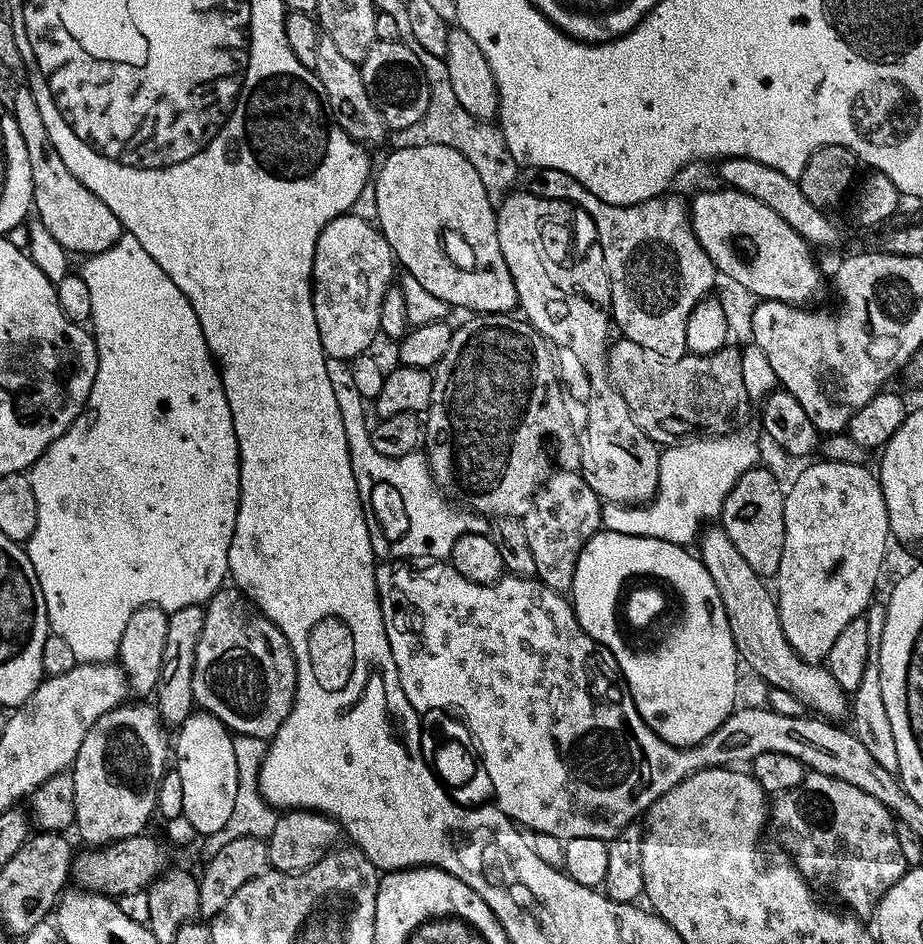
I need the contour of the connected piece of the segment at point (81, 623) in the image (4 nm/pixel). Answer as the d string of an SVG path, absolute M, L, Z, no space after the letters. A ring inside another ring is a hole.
M127 234L121 235L120 240L114 246L110 246L101 252L93 252L85 260L88 261L85 262L84 269L79 269L78 274L86 282L86 286L90 286L90 306L92 307L93 317L99 320L100 316L100 325L94 328L96 349L100 351L100 365L96 371L94 386L90 390L86 406L80 411L78 419L32 463L32 467L27 473L30 486L34 490L36 502L36 529L31 538L26 541L26 551L30 562L34 566L34 574L38 574L38 582L42 586L42 598L46 602L48 627L51 635L63 638L74 649L77 661L86 664L102 664L117 659L123 630L126 629L130 616L135 611L138 611L138 609L152 605L162 609L167 614L171 614L182 610L184 606L194 606L195 604L204 606L207 605L208 600L219 588L225 587L226 577L229 575L228 555L230 554L230 542L234 538L234 526L236 525L238 506L240 505L240 447L238 446L238 438L234 434L234 418L230 414L230 402L226 402L226 390L220 377L220 369L216 361L212 359L212 351L206 346L206 338L202 334L202 326L198 322L198 314L194 314L194 306L190 306L186 294L182 294L182 290L178 290L178 286L174 286L174 281L170 279L170 274L166 274L166 270L162 270L162 266L158 266L158 262L154 262L154 258L150 258L150 254L146 254L146 250L138 243L138 238Z

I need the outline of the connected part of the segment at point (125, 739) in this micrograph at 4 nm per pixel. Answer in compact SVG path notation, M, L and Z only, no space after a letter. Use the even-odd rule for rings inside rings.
M125 702L118 708L111 708L106 714L102 714L102 718L98 718L98 722L94 722L94 726L90 726L90 730L86 734L86 738L82 738L82 746L76 755L76 761L73 762L70 769L70 775L74 782L74 804L76 806L76 823L75 831L80 831L80 836L85 840L88 846L103 846L105 844L113 844L115 840L125 840L127 836L138 836L145 831L144 828L148 824L148 819L154 816L156 812L156 791L160 789L160 784L164 781L164 774L170 764L170 736L167 736L166 725L160 718L159 712L148 702L138 702L142 704L131 704Z

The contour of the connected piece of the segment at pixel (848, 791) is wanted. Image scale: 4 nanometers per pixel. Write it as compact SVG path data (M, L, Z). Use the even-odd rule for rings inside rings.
M809 771L802 784L777 795L770 808L768 824L809 884L821 884L829 888L851 915L868 918L875 913L886 890L890 890L890 886L894 886L894 882L898 882L898 878L902 878L906 871L898 834L895 832L896 823L886 805L878 802L878 798L870 798L866 790L858 790L858 786L850 786L850 782L830 778L821 772Z

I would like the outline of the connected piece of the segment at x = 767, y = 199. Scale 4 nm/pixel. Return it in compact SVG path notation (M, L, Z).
M725 156L719 161L720 176L727 187L738 190L742 194L750 194L750 198L758 198L758 202L763 202L778 214L798 234L803 240L808 241L809 245L832 244L839 238L840 232L832 225L831 215L815 209L814 206L806 200L802 190L799 188L797 181L786 178L782 170L774 170L771 166L766 166L766 162L758 162L752 158L738 158L737 156Z

